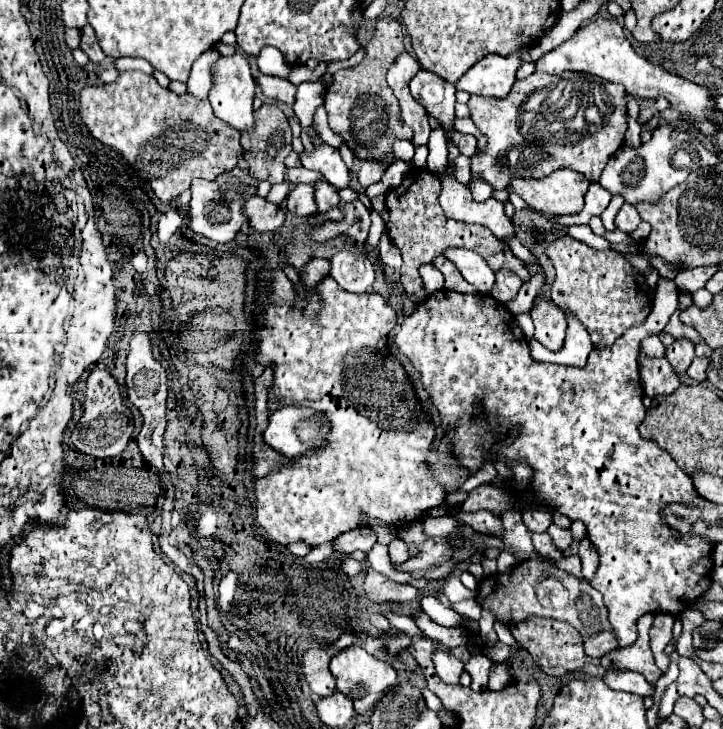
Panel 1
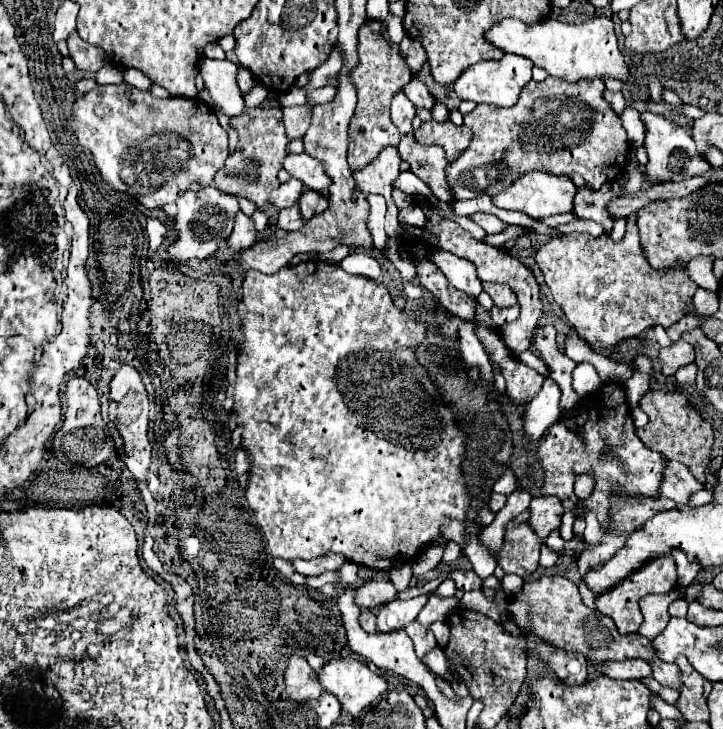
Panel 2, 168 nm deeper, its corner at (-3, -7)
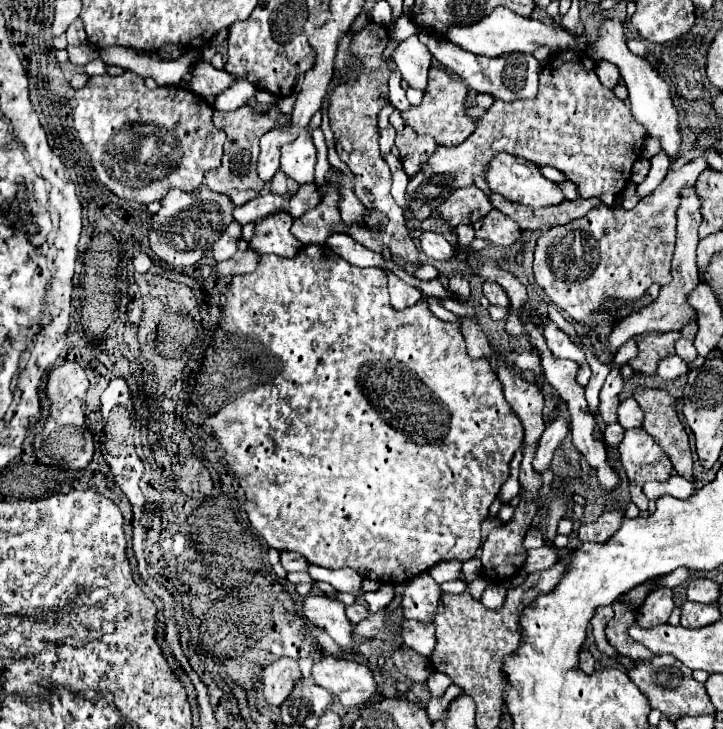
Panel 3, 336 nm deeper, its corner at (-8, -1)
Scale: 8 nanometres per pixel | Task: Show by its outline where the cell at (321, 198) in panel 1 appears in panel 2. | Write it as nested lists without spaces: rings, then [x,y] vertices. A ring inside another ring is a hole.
[[[307,190],[299,198],[299,208],[301,208],[301,214],[305,220],[313,218],[315,214],[321,214],[323,210],[327,210],[327,198],[315,190]]]

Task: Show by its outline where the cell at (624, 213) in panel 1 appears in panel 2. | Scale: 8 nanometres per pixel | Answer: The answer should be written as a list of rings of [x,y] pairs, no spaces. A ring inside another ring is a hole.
[[[615,180],[605,182],[595,192],[589,188],[579,188],[577,198],[575,198],[575,214],[581,218],[599,222],[603,226],[603,236],[611,236],[611,230],[613,230],[617,218],[609,214],[607,205],[619,196],[621,196],[621,188]]]

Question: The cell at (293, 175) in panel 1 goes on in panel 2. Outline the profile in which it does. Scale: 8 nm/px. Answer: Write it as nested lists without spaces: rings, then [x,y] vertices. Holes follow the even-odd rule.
[[[291,178],[289,182],[283,182],[283,184],[273,192],[271,200],[273,200],[273,204],[275,204],[277,208],[285,208],[285,206],[295,204],[295,202],[301,198],[303,190],[305,190],[305,186],[303,186],[299,180]]]

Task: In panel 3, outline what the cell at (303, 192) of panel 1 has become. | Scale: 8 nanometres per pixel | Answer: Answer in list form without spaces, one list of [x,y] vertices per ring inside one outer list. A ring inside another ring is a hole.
[[[276,212],[254,226],[254,236],[248,240],[248,248],[252,248],[258,256],[278,254],[278,256],[296,256],[300,250],[300,242],[290,232],[292,216],[288,212]]]

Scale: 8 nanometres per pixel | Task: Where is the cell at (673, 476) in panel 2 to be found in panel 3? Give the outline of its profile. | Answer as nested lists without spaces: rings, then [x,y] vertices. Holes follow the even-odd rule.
[[[642,428],[626,430],[618,450],[630,480],[632,502],[640,510],[648,510],[648,498],[642,494],[642,486],[648,480],[668,480],[672,474],[672,462],[652,440],[652,436],[646,434]]]

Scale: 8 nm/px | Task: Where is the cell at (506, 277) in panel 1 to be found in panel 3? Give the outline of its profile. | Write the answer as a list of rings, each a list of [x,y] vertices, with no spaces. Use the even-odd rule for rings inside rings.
[[[484,282],[482,284],[482,294],[490,300],[490,304],[494,304],[494,306],[508,306],[510,304],[510,300],[508,300],[508,296],[506,296],[506,292],[500,288],[500,284],[496,284],[496,282]]]

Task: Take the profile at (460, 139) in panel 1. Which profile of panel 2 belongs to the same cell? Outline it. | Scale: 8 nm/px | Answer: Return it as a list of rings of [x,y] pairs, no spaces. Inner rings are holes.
[[[431,120],[431,122],[421,124],[421,128],[415,132],[415,138],[421,144],[441,146],[447,154],[447,160],[453,162],[455,158],[459,158],[459,154],[463,154],[467,150],[473,134],[471,134],[471,128],[455,126],[451,120],[445,124]]]

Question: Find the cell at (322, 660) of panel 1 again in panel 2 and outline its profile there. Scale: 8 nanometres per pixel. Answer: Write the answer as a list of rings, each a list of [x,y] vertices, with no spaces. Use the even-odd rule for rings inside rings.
[[[293,654],[289,658],[287,670],[285,670],[285,690],[289,698],[295,702],[305,702],[305,700],[317,700],[323,694],[323,686],[319,686],[319,676],[317,672],[309,666],[309,662],[303,656]]]

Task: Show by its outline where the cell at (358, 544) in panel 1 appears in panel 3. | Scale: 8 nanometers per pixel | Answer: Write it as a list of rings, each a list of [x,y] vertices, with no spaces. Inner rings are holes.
[[[282,550],[280,552],[280,564],[286,572],[298,572],[298,570],[308,570],[308,562],[298,554],[298,552],[288,552],[288,550]]]

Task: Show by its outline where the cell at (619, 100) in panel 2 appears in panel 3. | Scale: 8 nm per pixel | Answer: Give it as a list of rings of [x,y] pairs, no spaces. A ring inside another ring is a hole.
[[[600,62],[600,64],[596,66],[596,74],[598,74],[598,80],[600,80],[606,88],[610,88],[610,90],[618,84],[618,78],[620,78],[618,68],[616,68],[614,64],[610,64],[610,62]]]

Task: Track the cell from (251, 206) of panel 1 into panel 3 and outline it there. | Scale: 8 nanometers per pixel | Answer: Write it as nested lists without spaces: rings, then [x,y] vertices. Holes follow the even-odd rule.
[[[230,224],[224,234],[220,236],[218,242],[212,244],[212,258],[216,262],[222,262],[222,260],[228,260],[234,252],[236,252],[236,246],[238,246],[238,240],[240,240],[240,224]]]

